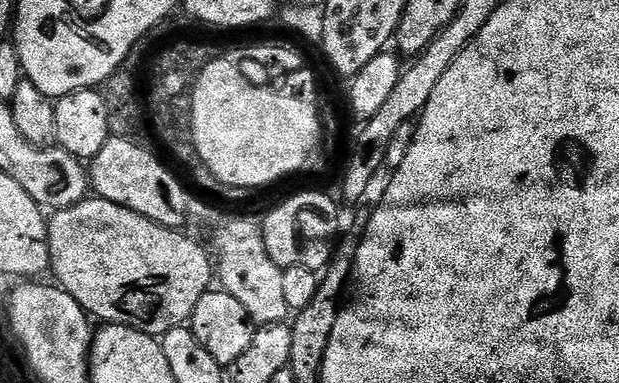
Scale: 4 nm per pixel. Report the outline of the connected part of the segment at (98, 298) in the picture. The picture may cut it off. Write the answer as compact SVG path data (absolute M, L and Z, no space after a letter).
M87 198L78 204L57 209L49 217L49 271L54 274L57 287L72 294L87 316L95 321L128 326L160 338L168 330L183 327L189 321L192 310L196 310L196 302L200 302L202 295L212 288L211 253L206 253L186 234L177 228L160 226L116 202Z

